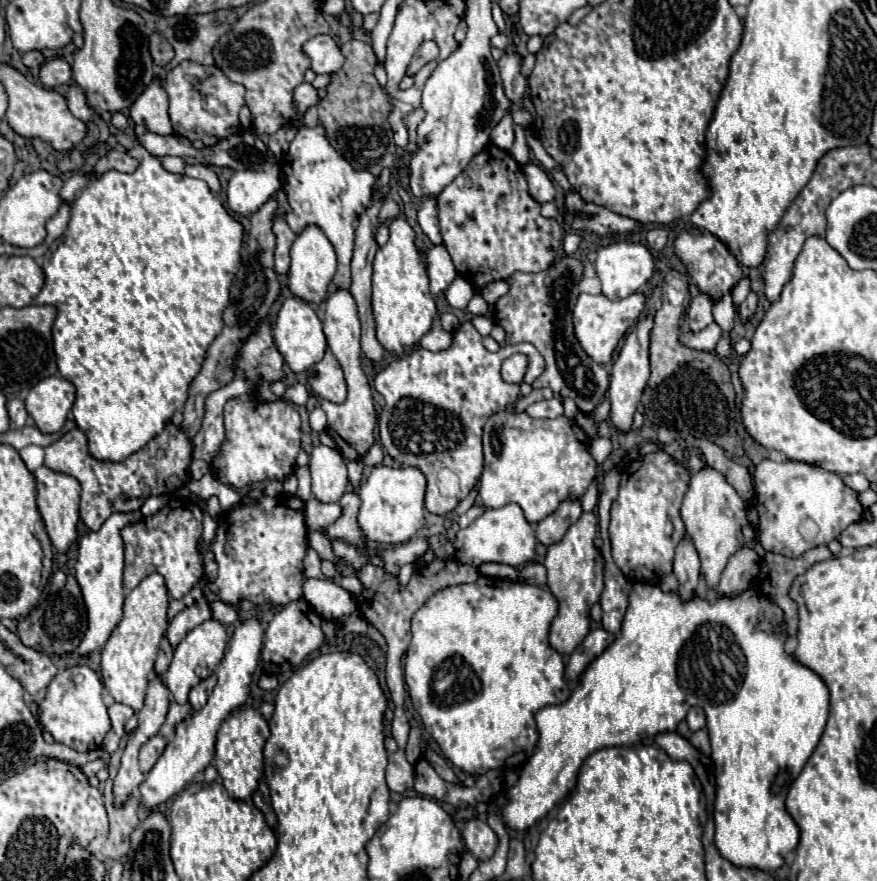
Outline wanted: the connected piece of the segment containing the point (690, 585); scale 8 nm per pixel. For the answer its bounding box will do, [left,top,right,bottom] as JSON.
[673,535,701,597]

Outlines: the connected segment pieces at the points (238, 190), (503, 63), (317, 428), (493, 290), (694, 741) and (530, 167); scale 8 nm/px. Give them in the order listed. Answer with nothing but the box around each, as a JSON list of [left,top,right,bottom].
[[227,163,283,215],[497,51,527,103],[309,407,325,433],[475,281,509,305],[689,729,711,755],[521,163,555,201]]

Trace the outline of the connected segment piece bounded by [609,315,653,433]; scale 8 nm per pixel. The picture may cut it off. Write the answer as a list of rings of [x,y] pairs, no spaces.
[[[645,315],[637,327],[625,337],[623,347],[619,351],[617,361],[613,363],[611,371],[611,385],[609,385],[609,399],[611,399],[611,423],[619,433],[629,433],[633,423],[633,413],[641,401],[641,393],[649,379],[649,333],[653,325],[653,315]]]

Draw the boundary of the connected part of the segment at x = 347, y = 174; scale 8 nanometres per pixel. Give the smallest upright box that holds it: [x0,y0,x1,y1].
[285,127,375,289]

